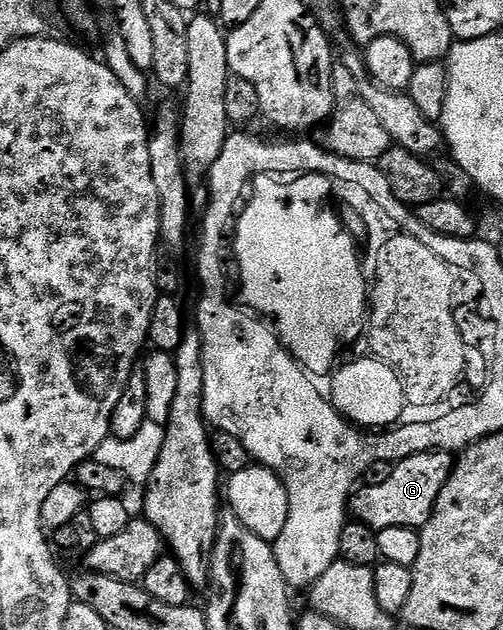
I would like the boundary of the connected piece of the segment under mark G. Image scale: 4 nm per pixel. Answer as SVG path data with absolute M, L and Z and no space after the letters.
M424 452L408 456L406 460L399 460L393 464L393 473L387 482L380 486L365 484L358 487L351 497L352 519L377 529L378 532L387 530L388 527L409 527L419 530L430 518L435 510L435 504L443 486L447 486L447 478L451 478L455 456L452 452Z

